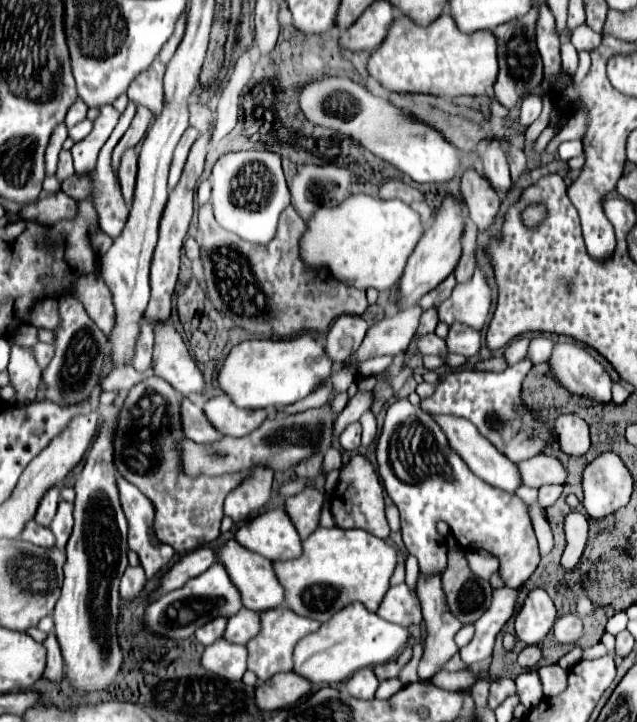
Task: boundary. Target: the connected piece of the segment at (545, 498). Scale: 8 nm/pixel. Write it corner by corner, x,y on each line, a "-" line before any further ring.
543,485
543,487
539,487
537,503
545,509
545,507
553,505
553,503
559,499
561,491
563,491
563,485

